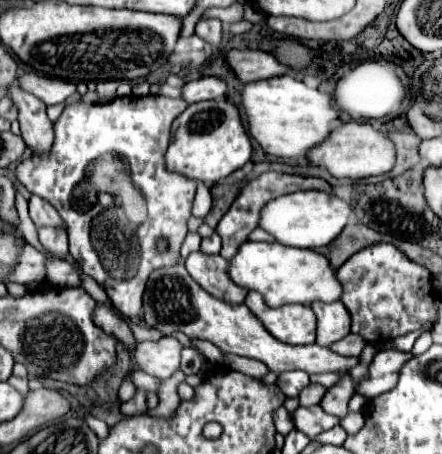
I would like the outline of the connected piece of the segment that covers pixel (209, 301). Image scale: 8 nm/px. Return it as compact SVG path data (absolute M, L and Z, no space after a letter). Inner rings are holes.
M183 265L161 267L151 273L143 295L143 319L147 327L159 329L165 335L171 335L173 331L183 331L191 339L207 339L215 343L223 353L235 353L263 361L275 373L293 369L307 371L309 375L335 373L349 371L361 361L359 357L343 357L335 351L329 351L329 347L319 347L317 343L313 345L281 343L263 327L263 323L251 313L247 305L229 305L225 301L211 297L191 279Z

